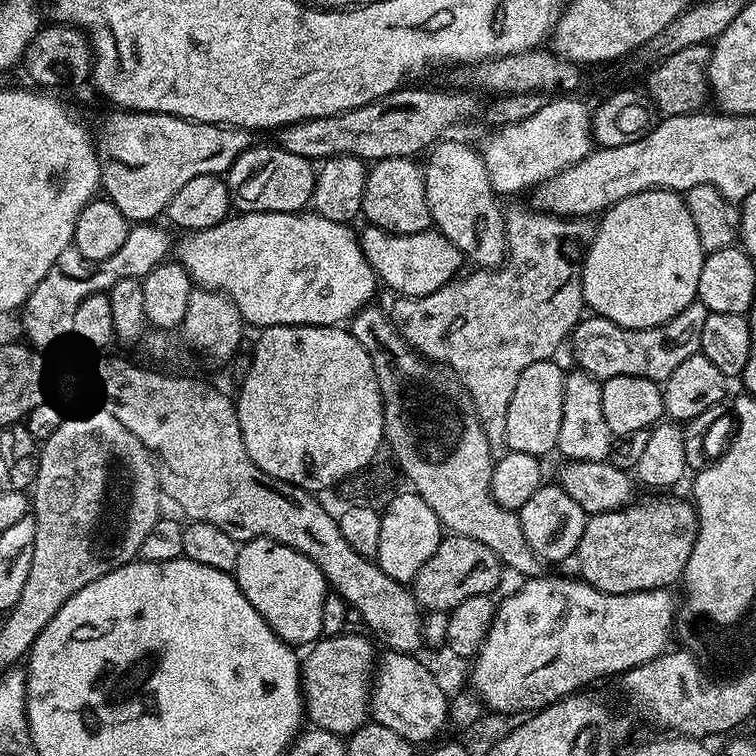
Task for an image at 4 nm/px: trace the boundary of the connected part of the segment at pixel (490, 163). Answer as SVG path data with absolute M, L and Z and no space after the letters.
M560 98L564 100L549 99L538 110L538 114L530 114L522 122L507 124L505 128L495 129L492 137L482 147L484 165L490 174L492 188L501 197L508 196L511 192L524 192L535 189L544 181L549 180L554 174L558 174L567 168L573 168L582 158L589 156L593 151L592 139L592 112L580 100L576 98Z

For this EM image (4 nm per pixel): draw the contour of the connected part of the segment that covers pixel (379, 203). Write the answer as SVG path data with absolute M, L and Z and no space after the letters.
M407 156L377 160L368 169L366 190L360 207L363 219L373 228L381 228L393 236L429 231L432 215L426 202L426 186L421 165Z

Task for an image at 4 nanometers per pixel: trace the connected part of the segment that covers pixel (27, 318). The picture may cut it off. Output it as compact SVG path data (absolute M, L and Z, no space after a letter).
M156 222L133 223L128 229L126 242L122 242L122 247L118 249L118 254L85 263L81 272L63 272L63 267L60 266L51 268L46 278L42 278L42 282L34 286L30 298L19 313L20 324L28 335L27 343L37 350L51 349L55 340L72 336L74 314L86 297L95 292L107 293L108 289L123 280L142 278L159 264L165 263L174 248L174 239L171 236L173 233L167 227L159 228L158 225Z

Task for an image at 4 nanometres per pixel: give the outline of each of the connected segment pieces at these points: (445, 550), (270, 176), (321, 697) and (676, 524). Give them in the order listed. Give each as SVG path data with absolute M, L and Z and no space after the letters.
M448 534L441 539L434 558L422 566L422 570L411 581L412 597L420 603L421 609L430 610L429 613L449 613L458 607L466 598L487 596L495 593L500 584L502 565L500 559L490 550L490 546L482 546L482 542L474 542L474 538Z
M260 144L246 149L227 170L228 193L232 199L232 207L241 212L298 212L305 211L312 203L312 191L316 185L317 169L313 161L302 158L298 154L290 154L290 150L272 144Z
M345 630L338 636L324 636L307 649L308 657L303 657L300 666L300 690L304 694L304 710L307 719L315 727L333 732L335 736L347 738L358 731L370 716L370 697L374 673L378 668L377 645L367 640L367 635L359 636L359 631Z
M660 494L657 500L640 500L613 512L589 516L586 530L582 530L582 542L576 547L575 559L580 560L580 572L584 583L593 584L598 590L614 594L653 592L655 588L671 589L672 583L684 575L684 568L696 541L698 521L696 509L687 499L671 500L671 495Z

